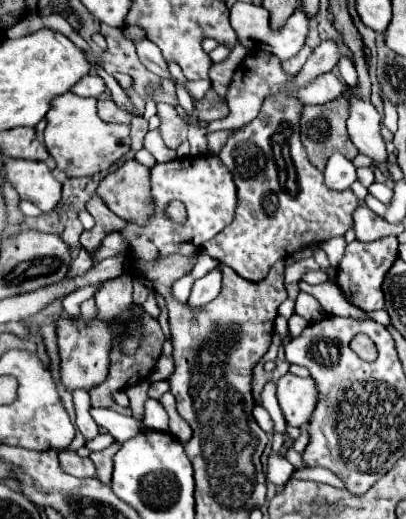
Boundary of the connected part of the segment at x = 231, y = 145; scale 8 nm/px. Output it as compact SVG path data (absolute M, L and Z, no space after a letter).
M284 93L268 97L264 101L264 109L260 111L260 117L236 129L218 153L222 163L234 175L240 205L236 207L236 217L232 225L220 231L218 237L214 237L212 241L206 241L200 251L208 253L218 263L232 267L244 279L260 281L278 259L292 257L304 247L314 247L332 237L342 237L352 227L352 213L358 207L358 199L352 193L352 189L346 191L328 189L322 181L322 173L306 159L304 147L300 143L300 131L298 131L300 109L302 105L296 99L286 97Z

